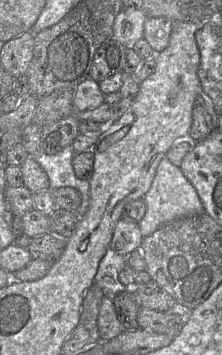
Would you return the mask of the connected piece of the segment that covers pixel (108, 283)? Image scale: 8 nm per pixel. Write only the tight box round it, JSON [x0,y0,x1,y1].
[94,248,127,299]

